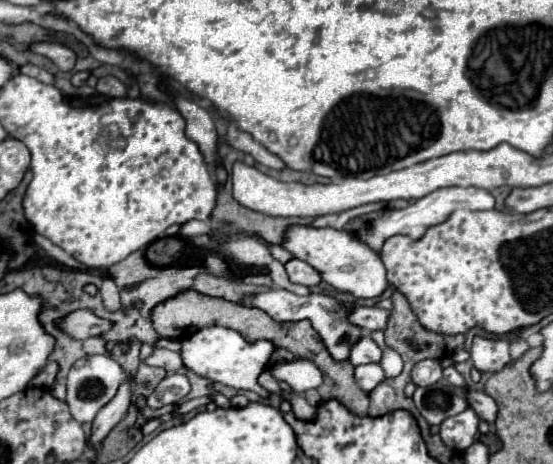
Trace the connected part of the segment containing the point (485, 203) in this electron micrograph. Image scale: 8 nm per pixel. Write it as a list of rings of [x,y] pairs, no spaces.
[[[447,187],[447,189],[437,189],[421,199],[417,199],[413,205],[405,207],[405,209],[383,209],[381,211],[375,211],[375,213],[369,213],[361,219],[351,219],[345,229],[355,233],[361,241],[365,241],[373,251],[379,251],[383,241],[391,235],[409,235],[413,239],[419,239],[427,227],[431,225],[437,225],[441,221],[445,221],[455,209],[471,209],[471,211],[479,211],[479,209],[493,209],[495,205],[495,199],[489,191],[485,189],[475,189],[475,187]]]

